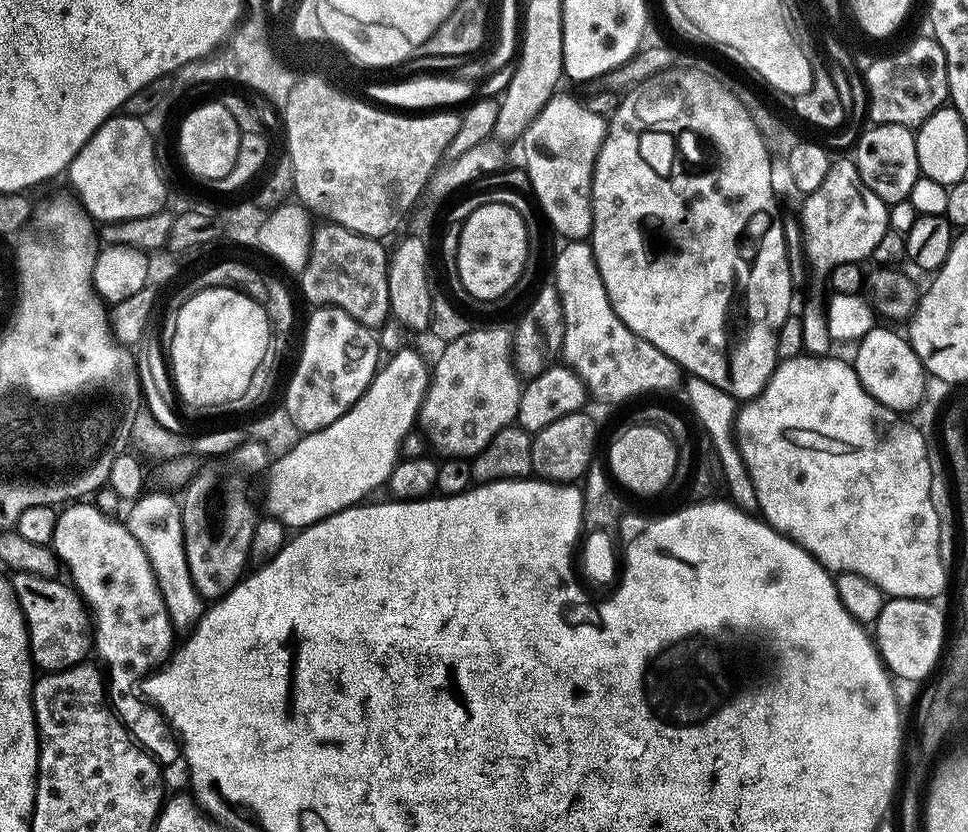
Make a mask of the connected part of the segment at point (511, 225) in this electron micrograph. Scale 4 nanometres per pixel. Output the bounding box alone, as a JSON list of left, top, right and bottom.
[456,204,528,302]

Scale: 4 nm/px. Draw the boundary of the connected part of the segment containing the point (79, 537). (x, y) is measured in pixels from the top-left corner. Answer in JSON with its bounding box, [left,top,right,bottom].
[50,502,181,766]

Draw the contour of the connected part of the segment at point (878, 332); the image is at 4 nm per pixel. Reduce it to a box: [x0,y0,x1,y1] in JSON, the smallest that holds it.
[854,326,926,413]

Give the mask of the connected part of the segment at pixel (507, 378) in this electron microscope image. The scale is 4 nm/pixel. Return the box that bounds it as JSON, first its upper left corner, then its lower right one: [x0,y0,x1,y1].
[422,328,524,458]

